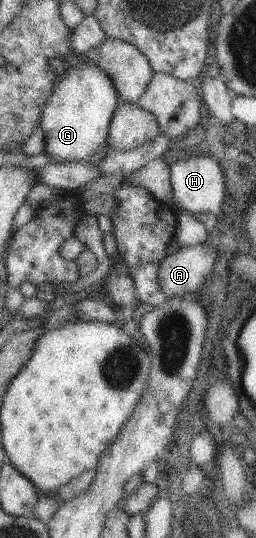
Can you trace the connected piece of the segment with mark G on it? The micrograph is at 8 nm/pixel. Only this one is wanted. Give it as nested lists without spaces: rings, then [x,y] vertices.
[[[74,62],[57,81],[41,113],[40,131],[45,143],[44,154],[57,164],[88,161],[104,148],[109,123],[117,108],[118,94],[114,83],[96,65],[75,65]]]

